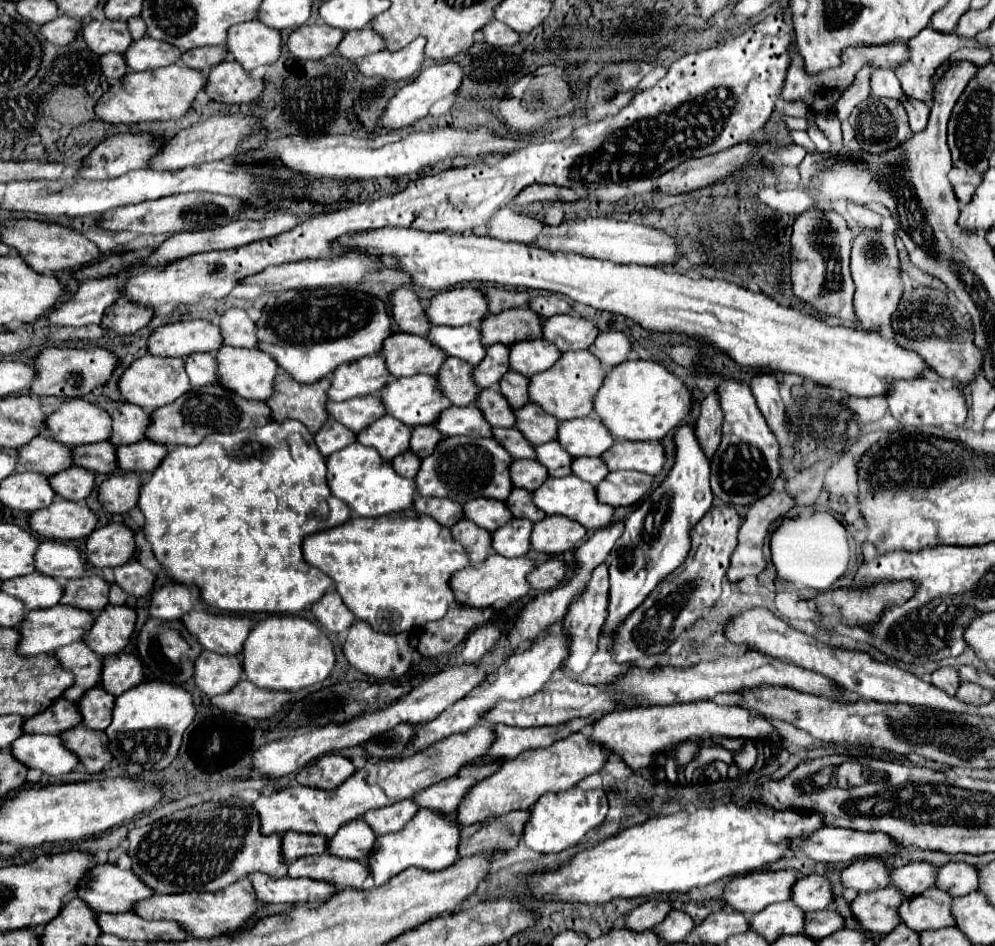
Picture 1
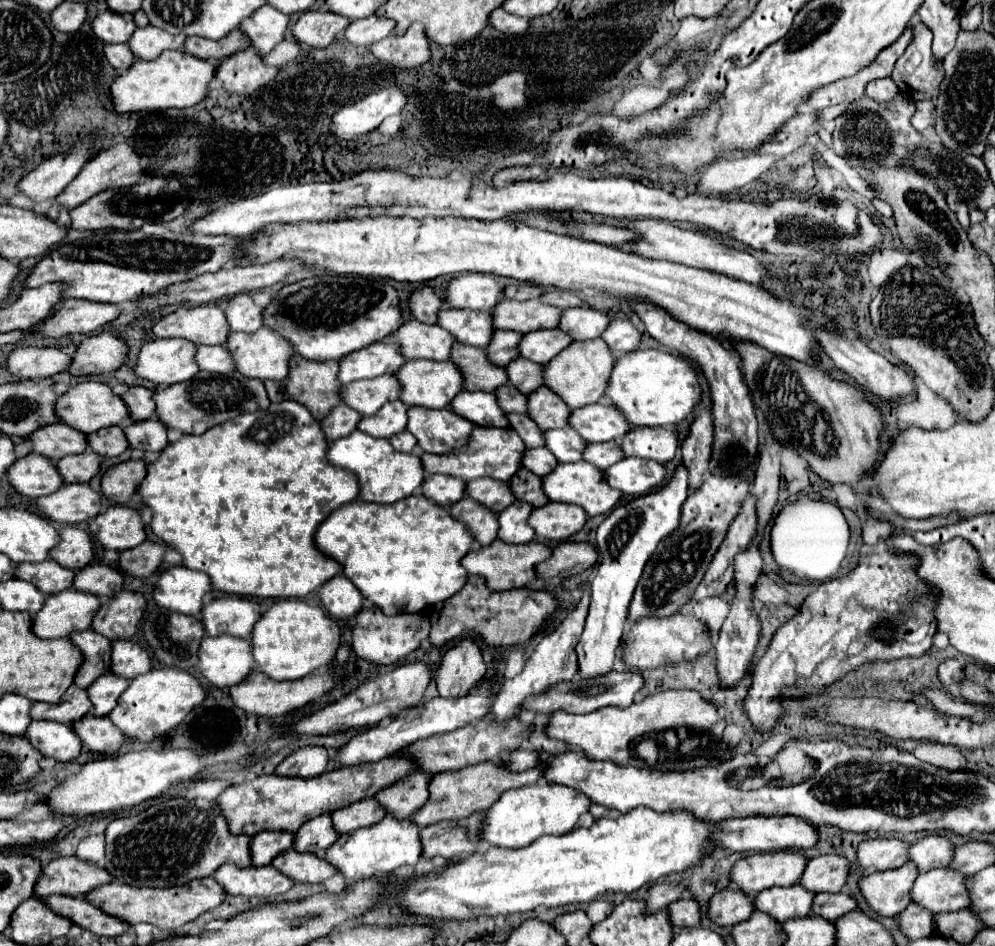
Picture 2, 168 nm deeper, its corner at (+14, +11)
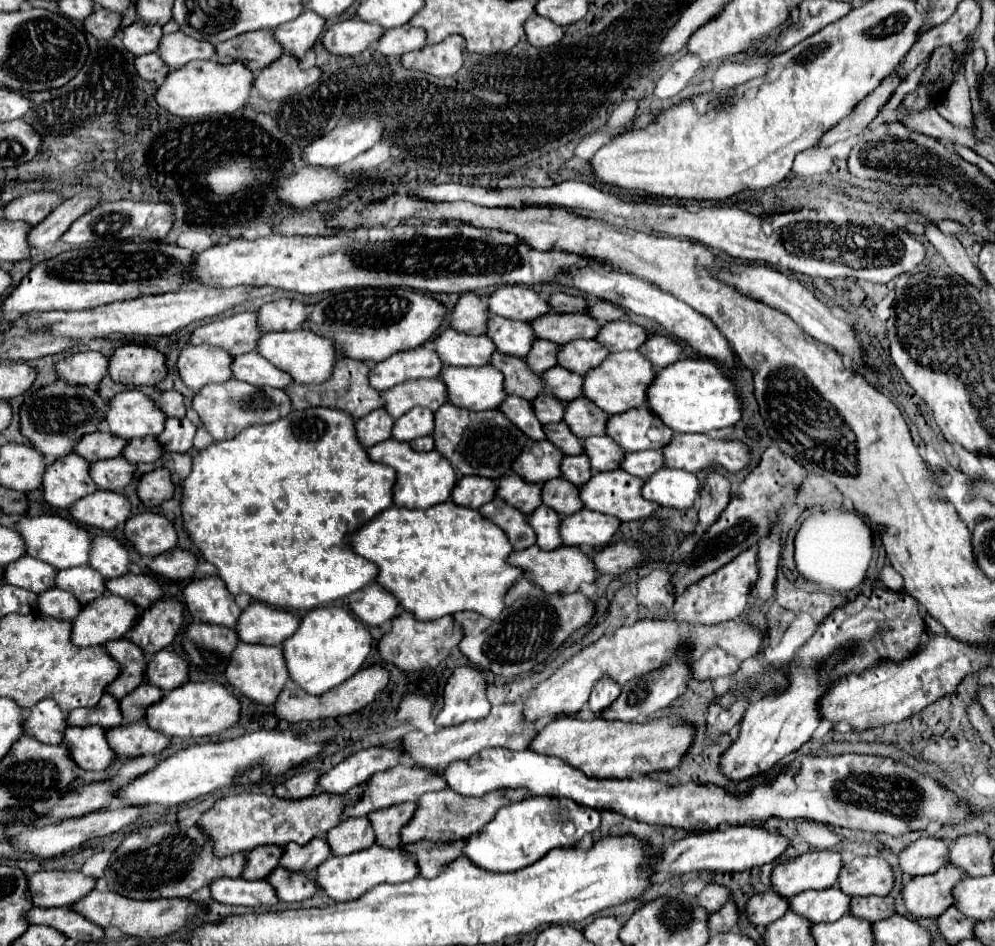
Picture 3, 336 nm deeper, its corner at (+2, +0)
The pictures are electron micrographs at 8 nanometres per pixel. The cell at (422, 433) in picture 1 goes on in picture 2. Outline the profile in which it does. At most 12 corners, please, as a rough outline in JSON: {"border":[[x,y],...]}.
{"border":[[408,408],[406,430],[424,452],[448,452],[472,432],[444,410]]}

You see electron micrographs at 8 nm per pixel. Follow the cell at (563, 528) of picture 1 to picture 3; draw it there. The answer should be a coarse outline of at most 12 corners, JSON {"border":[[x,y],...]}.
{"border":[[582,509],[564,517],[564,545],[600,549],[620,519]]}

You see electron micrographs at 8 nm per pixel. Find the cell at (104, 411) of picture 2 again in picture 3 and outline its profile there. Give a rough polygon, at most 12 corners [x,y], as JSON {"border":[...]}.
{"border":[[142,391],[110,401],[106,421],[124,439],[158,437],[166,413]]}

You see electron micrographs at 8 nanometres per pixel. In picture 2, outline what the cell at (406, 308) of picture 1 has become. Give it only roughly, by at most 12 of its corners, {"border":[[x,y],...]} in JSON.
{"border":[[414,288],[408,296],[410,314],[436,324],[442,298],[434,288]]}

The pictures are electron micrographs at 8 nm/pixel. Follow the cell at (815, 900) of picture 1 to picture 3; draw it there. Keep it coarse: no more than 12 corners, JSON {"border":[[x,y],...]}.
{"border":[[856,857],[838,885],[852,897],[888,895],[894,871],[882,857]]}

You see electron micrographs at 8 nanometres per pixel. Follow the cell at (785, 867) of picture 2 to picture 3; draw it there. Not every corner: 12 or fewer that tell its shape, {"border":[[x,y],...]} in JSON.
{"border":[[808,851],[780,863],[772,885],[786,899],[836,885],[836,851]]}

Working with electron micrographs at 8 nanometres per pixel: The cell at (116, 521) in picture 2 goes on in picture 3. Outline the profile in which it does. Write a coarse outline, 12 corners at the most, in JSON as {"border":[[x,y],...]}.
{"border":[[140,513],[124,525],[138,553],[156,557],[178,543],[162,513]]}

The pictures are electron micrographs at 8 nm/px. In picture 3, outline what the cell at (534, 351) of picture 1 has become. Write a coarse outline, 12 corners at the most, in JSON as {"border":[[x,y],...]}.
{"border":[[576,339],[562,345],[560,365],[578,375],[598,367],[610,351]]}

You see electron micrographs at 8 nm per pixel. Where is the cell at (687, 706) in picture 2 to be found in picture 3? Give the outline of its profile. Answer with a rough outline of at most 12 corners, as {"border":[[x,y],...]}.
{"border":[[558,717],[528,749],[588,777],[676,767],[694,729],[676,717]]}

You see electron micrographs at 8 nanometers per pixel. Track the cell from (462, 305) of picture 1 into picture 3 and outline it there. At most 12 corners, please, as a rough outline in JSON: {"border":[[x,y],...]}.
{"border":[[504,285],[488,309],[516,321],[552,313],[552,305],[526,285]]}

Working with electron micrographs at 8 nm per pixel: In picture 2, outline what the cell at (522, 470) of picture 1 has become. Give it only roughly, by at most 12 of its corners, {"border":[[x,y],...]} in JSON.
{"border":[[546,448],[524,450],[522,468],[546,476],[558,460]]}

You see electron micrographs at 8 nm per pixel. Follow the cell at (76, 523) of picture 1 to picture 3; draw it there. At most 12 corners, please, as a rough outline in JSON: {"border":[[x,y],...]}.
{"border":[[104,489],[70,507],[80,525],[112,531],[130,519],[126,495]]}

